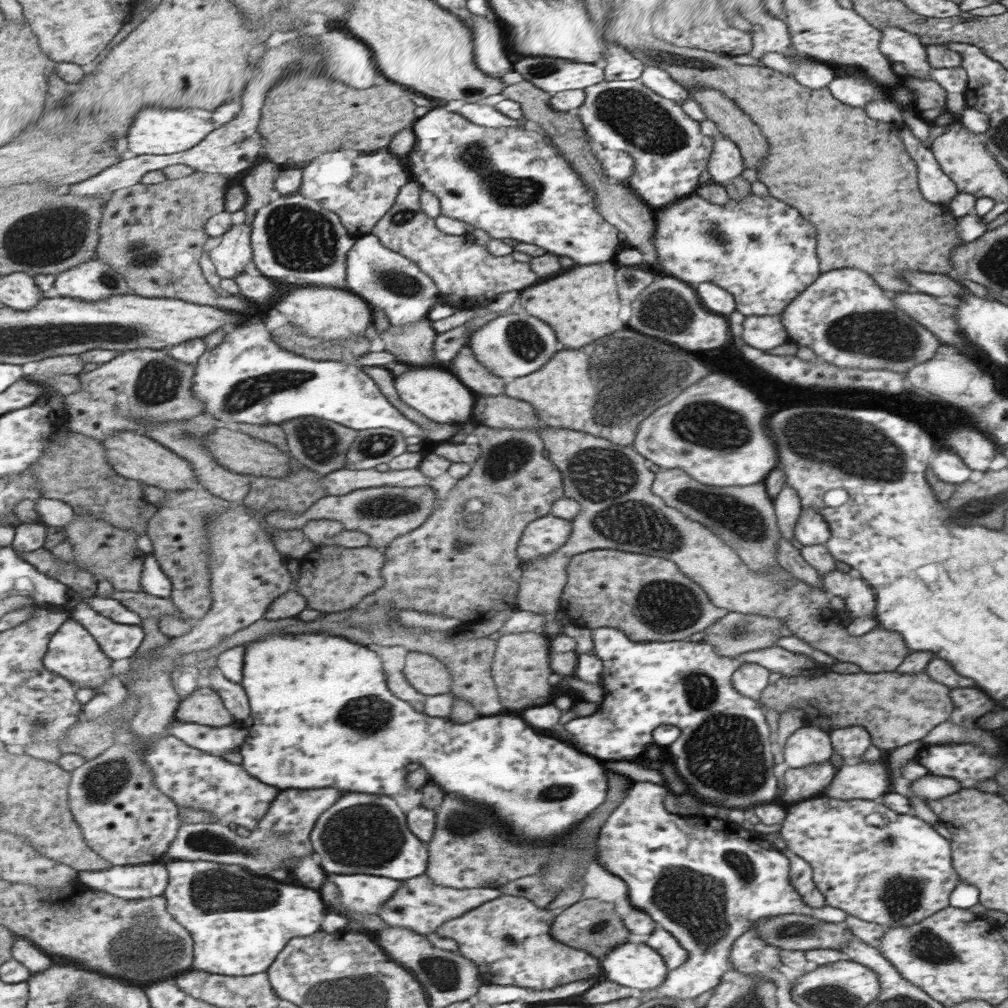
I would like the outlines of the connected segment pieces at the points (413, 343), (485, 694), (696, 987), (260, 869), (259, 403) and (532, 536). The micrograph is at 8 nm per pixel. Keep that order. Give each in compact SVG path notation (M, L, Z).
M425 319L416 325L407 327L391 327L378 335L385 344L384 350L393 354L397 363L406 366L439 366L447 367L445 362L435 361L431 344L436 332L430 326L431 322Z
M457 631L457 642L455 642L455 652L447 658L440 660L447 667L451 675L452 686L450 693L456 698L465 699L472 703L483 717L497 714L501 710L499 704L499 692L496 690L495 680L492 678L492 658L495 656L496 641L487 637L469 638Z
M635 782L627 790L623 802L611 812L600 827L596 838L596 846L599 848L596 861L626 884L631 906L647 913L659 929L669 932L688 952L687 959L681 966L668 970L667 980L663 984L656 989L641 992L643 1000L663 997L694 999L714 987L727 970L731 944L759 918L779 914L803 914L836 923L847 918L848 914L844 910L831 906L809 908L789 882L789 860L777 848L773 848L763 834L745 830L732 821L711 816L673 816L667 813L662 807L662 802L659 802L659 790L661 786L657 784Z
M335 787L282 790L272 803L272 809L261 819L261 824L247 837L240 837L235 830L221 822L181 824L176 840L164 856L169 860L207 860L235 864L261 876L271 876L279 868L293 870L297 862L315 854L312 832L317 821L340 801L345 792L346 790Z
M245 324L244 326L238 327L233 331L226 332L223 342L219 346L215 346L213 350L207 350L204 355L199 358L197 362L197 374L195 383L193 383L192 392L197 396L201 403L204 403L205 411L208 412L209 416L217 418L219 422L223 425L236 424L239 426L252 426L252 425L281 425L283 422L289 422L289 420L295 420L296 418L303 418L305 416L315 416L317 418L325 418L325 420L338 422L343 424L343 426L348 426L349 428L355 430L367 430L371 428L388 428L389 430L395 430L395 432L401 433L405 436L425 436L421 432L421 426L418 426L414 422L405 418L397 408L394 408L387 400L381 395L379 389L375 382L365 373L363 373L357 364L347 364L345 362L339 361L321 361L321 360L309 360L301 355L297 355L295 352L287 351L275 343L271 339L271 332L268 330L264 324Z
M551 513L546 514L525 528L521 550L517 550L517 554L521 562L536 562L565 545L571 534L570 521L554 517Z

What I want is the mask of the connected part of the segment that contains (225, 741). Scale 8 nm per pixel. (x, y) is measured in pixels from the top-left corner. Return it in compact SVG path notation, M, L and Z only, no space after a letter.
M175 718L169 726L168 734L183 740L192 748L225 758L229 752L240 753L249 731L231 725L205 726L195 722L181 722Z

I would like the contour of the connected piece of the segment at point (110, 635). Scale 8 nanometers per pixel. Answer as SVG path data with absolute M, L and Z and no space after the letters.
M79 603L71 610L72 618L77 619L100 643L101 650L113 658L132 658L144 644L146 629L141 625L114 621L97 612L89 603Z

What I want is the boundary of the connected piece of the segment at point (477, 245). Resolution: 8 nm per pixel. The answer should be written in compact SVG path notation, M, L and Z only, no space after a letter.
M410 180L404 185L405 190L401 190L397 206L393 206L389 214L385 213L385 218L380 218L381 222L376 222L377 230L373 230L373 235L384 247L398 251L404 258L416 263L457 309L483 305L503 292L523 290L537 282L529 264L515 262L509 255L492 255L479 239L469 242L464 235L443 234L435 226L434 219L420 209L420 184Z

